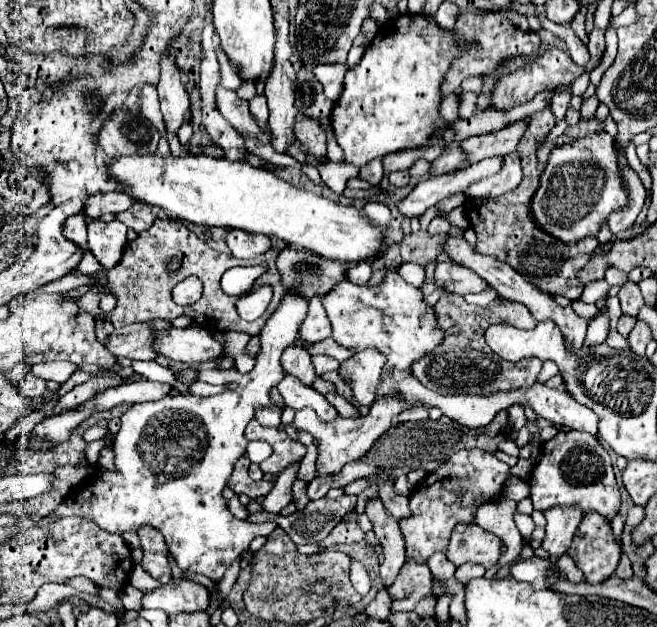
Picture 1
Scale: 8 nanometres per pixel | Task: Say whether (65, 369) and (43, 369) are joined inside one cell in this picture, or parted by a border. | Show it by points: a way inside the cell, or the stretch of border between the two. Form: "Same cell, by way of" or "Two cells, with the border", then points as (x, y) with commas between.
Same cell, by way of (54, 370)

